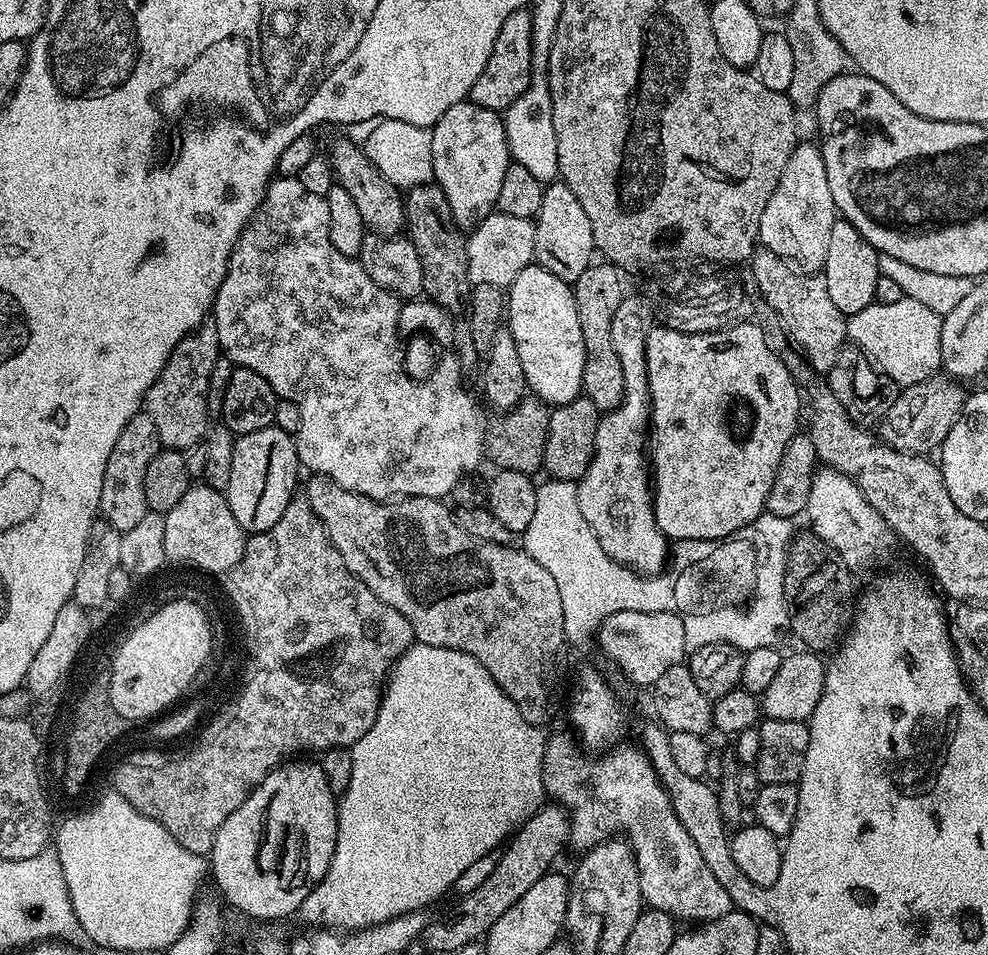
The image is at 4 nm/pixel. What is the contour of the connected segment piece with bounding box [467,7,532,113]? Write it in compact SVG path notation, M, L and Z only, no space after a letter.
M519 8L502 22L502 30L498 30L498 38L494 38L494 50L490 50L490 58L486 58L486 67L478 74L478 82L469 90L467 99L478 106L486 106L490 110L503 113L510 107L532 81L532 9Z

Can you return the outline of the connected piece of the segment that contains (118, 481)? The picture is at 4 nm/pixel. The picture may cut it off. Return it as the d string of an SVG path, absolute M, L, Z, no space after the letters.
M140 411L134 414L122 426L122 434L118 434L118 442L114 442L114 450L110 450L110 458L106 458L106 474L102 478L102 498L99 515L114 530L124 533L131 530L148 512L146 502L146 466L150 466L150 458L154 458L162 450L158 430L150 414Z

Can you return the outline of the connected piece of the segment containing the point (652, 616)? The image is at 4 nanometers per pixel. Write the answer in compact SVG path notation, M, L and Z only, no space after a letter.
M615 612L600 621L598 638L599 636L601 650L624 671L625 678L632 684L656 684L658 678L670 670L670 666L685 663L689 651L682 618L673 612Z

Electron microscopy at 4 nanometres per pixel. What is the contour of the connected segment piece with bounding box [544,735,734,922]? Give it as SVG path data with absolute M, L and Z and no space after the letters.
M568 736L547 737L544 790L568 813L571 847L587 850L623 834L636 856L640 899L648 908L662 910L680 922L717 920L722 914L733 911L730 894L726 894L718 878L710 874L710 866L706 866L694 838L690 838L682 822L678 822L668 791L662 786L643 747L612 746L603 754L585 754L581 745Z

